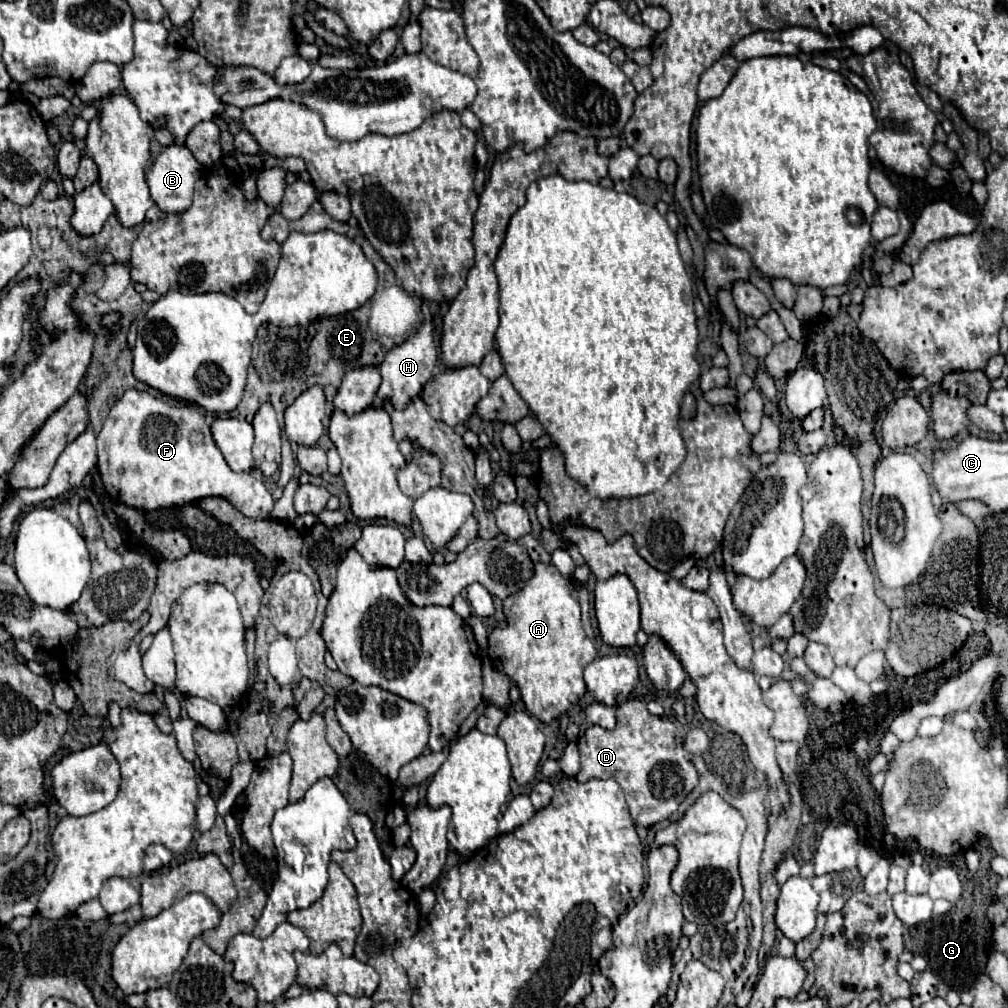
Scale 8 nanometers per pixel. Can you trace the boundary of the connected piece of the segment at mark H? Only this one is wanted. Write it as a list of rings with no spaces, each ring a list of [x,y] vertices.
[[[431,318],[431,320],[425,320],[415,330],[415,334],[405,338],[403,344],[399,344],[387,352],[385,360],[379,364],[379,372],[381,372],[383,382],[381,382],[377,396],[391,398],[395,408],[405,408],[413,396],[421,394],[421,388],[431,378],[437,360],[439,360],[439,346],[437,346],[437,338],[435,338],[435,322]]]

